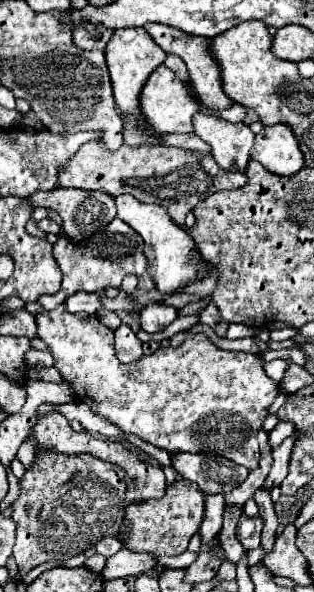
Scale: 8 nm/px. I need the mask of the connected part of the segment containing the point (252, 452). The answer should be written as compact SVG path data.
M59 304L51 312L37 316L37 336L49 346L55 358L55 368L63 380L69 382L81 400L87 400L91 410L115 424L125 434L135 434L145 442L175 452L207 452L221 454L249 470L259 466L259 442L257 430L263 426L269 406L279 394L279 384L273 382L265 370L263 360L247 352L229 352L211 344L203 334L187 338L181 346L159 348L151 356L143 356L139 362L121 364L113 348L113 332L103 326L95 316L69 314L65 304Z

